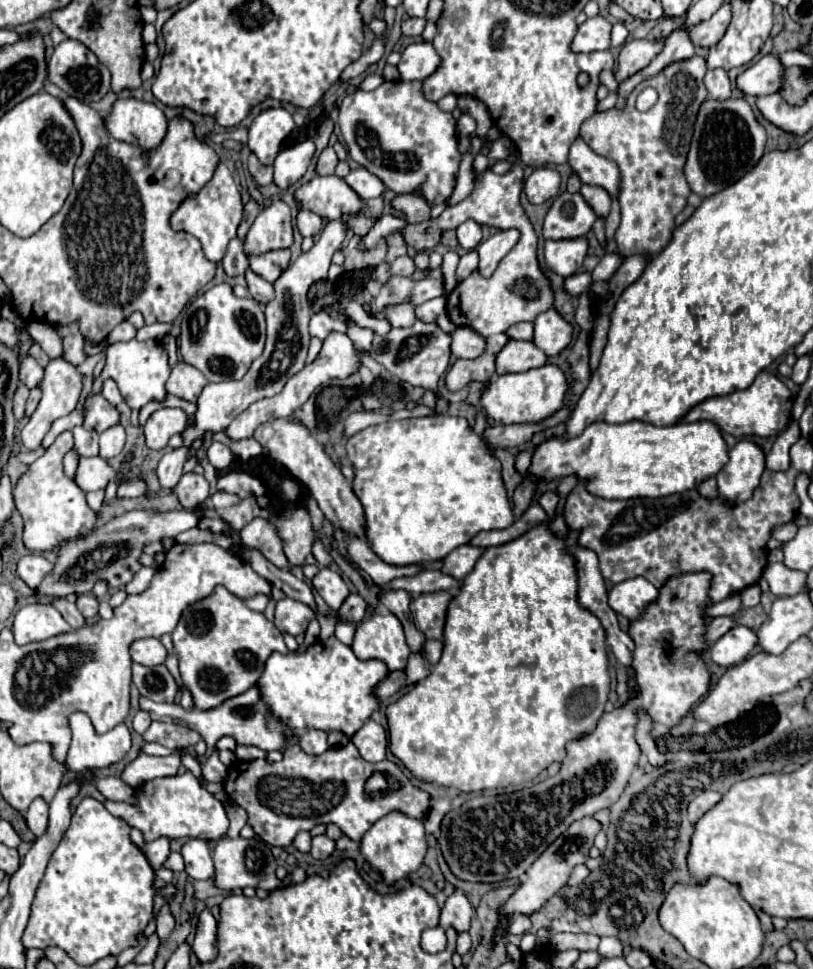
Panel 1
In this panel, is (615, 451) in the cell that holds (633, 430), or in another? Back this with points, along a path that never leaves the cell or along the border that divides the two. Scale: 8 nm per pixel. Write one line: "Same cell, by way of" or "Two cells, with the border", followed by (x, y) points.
Same cell, by way of (624, 441)

